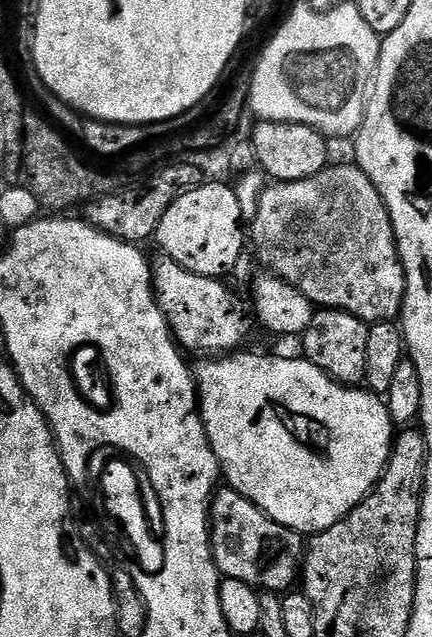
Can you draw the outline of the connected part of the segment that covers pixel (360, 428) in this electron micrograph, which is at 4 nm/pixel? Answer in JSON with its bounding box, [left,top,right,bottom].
[195,353,395,537]

